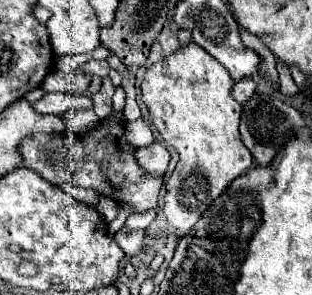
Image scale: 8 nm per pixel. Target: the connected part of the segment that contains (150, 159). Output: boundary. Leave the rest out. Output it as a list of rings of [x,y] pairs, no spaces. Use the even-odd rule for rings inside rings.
[[[152,143],[148,147],[140,147],[136,151],[136,159],[144,167],[144,171],[164,175],[170,163],[170,153],[160,143]]]

